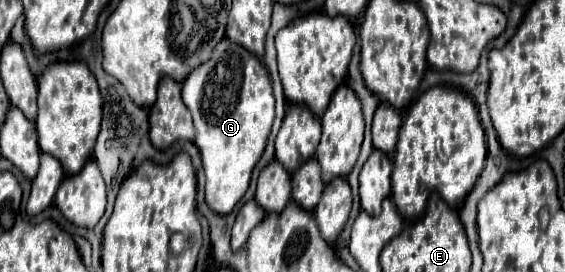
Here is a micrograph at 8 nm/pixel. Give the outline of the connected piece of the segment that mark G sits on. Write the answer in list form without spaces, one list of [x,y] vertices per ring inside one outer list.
[[[224,37],[214,47],[210,59],[198,65],[186,77],[186,81],[182,83],[182,99],[194,117],[194,129],[196,129],[194,143],[200,149],[202,165],[206,171],[206,203],[212,211],[228,215],[248,189],[252,169],[266,147],[268,133],[274,121],[274,95],[268,71],[258,57],[248,53],[242,45],[230,43],[230,39]]]

